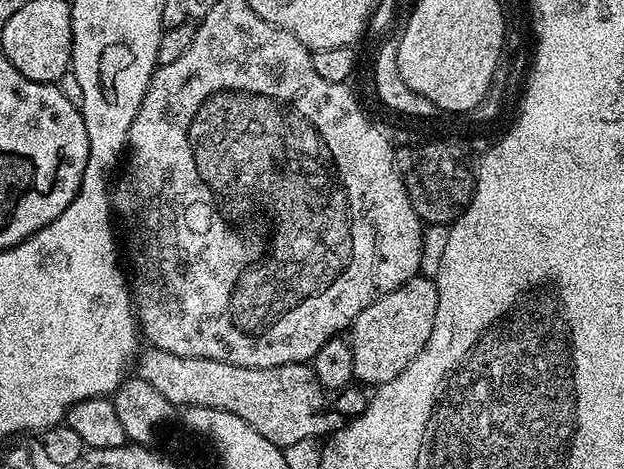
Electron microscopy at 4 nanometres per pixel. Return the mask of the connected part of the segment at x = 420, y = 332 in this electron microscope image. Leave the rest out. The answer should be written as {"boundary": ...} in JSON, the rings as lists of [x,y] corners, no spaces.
{"boundary":[[[418,274],[398,289],[386,293],[386,297],[378,297],[374,305],[362,309],[362,313],[352,320],[350,342],[357,380],[371,385],[394,381],[394,377],[422,353],[426,341],[430,341],[434,313],[438,313],[438,289],[435,278],[424,278],[423,274]]]}

